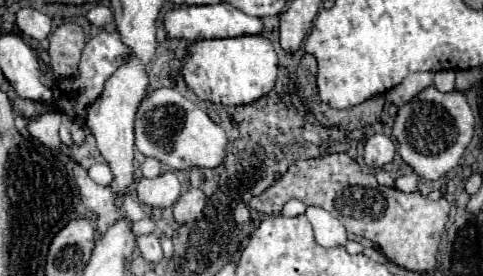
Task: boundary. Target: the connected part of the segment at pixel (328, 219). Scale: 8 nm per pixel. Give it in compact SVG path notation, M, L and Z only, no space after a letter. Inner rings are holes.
M307 207L307 219L315 229L315 239L323 247L335 247L347 243L347 231L329 211L321 207Z

